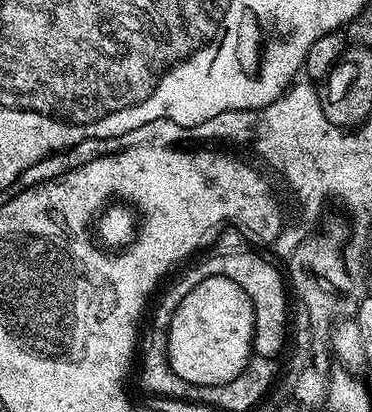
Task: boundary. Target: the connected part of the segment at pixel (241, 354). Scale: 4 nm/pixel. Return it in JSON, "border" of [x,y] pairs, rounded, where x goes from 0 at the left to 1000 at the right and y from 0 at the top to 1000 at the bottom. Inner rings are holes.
{"border":[[[559,672],[519,689],[508,704],[457,765],[441,840],[478,881],[478,910],[573,934],[624,925],[677,869],[677,731],[667,731],[656,701],[613,672]]]}

